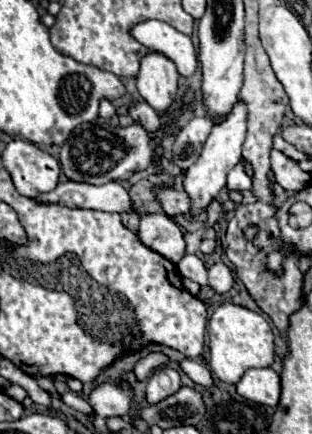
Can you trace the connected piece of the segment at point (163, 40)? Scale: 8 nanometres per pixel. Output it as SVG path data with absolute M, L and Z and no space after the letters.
M145 19L135 23L129 33L147 49L155 49L165 57L171 57L181 75L193 75L193 71L197 69L197 55L191 37L179 33L169 23Z

